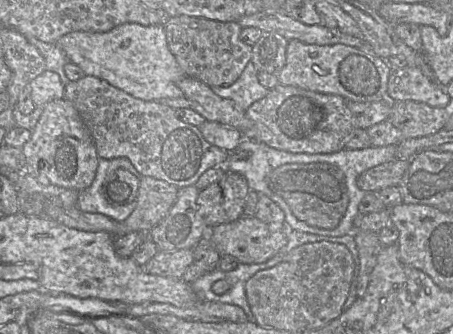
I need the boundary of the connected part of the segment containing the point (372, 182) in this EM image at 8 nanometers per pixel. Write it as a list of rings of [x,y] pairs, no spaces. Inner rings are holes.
[[[395,160],[375,166],[358,177],[357,186],[365,192],[379,192],[387,187],[397,187],[409,165],[410,160]]]

